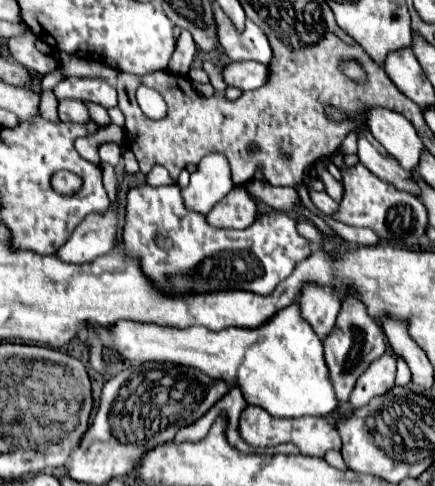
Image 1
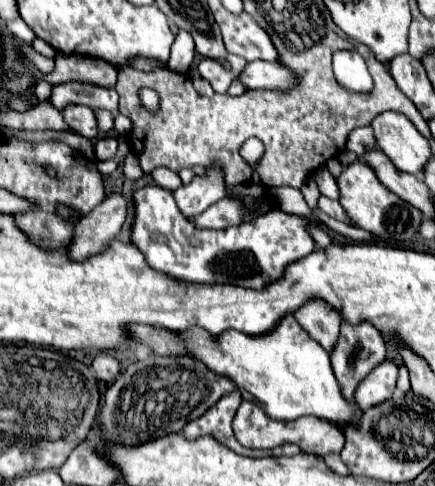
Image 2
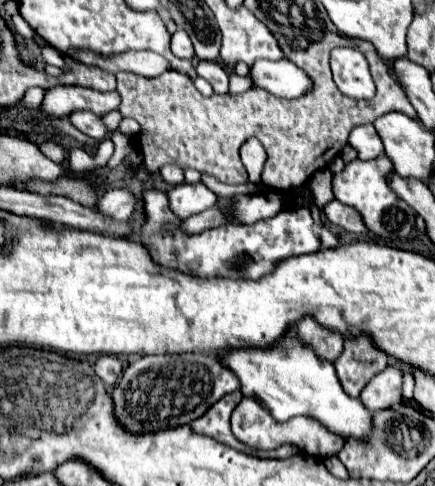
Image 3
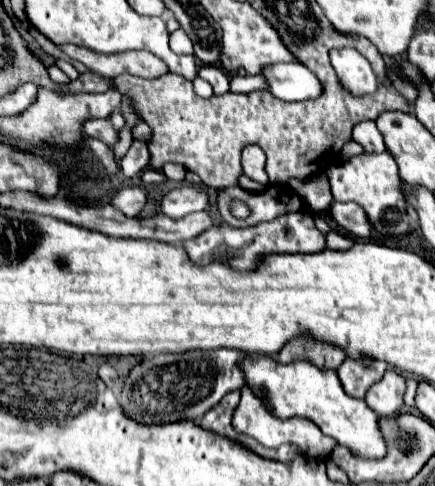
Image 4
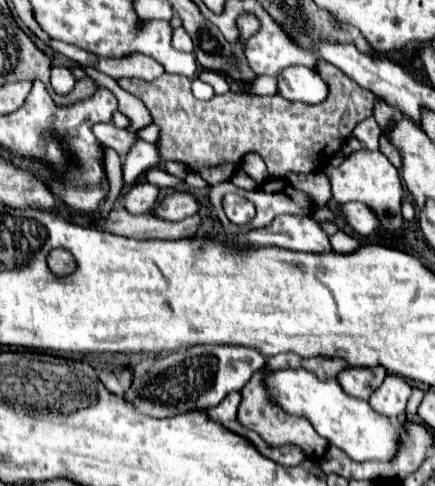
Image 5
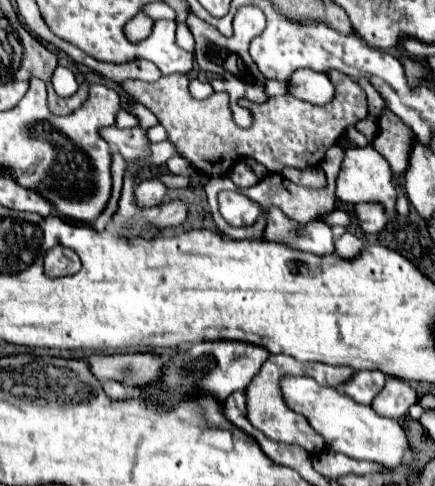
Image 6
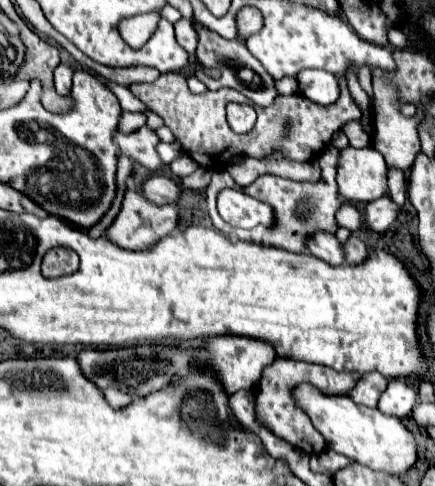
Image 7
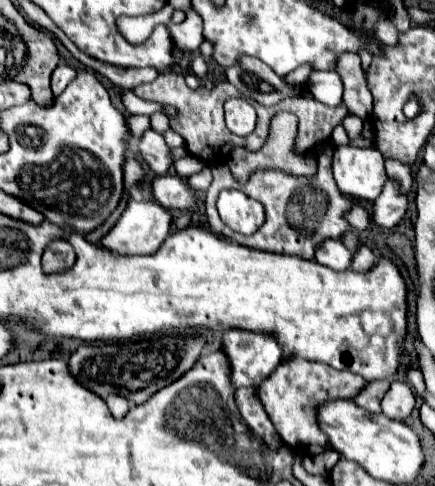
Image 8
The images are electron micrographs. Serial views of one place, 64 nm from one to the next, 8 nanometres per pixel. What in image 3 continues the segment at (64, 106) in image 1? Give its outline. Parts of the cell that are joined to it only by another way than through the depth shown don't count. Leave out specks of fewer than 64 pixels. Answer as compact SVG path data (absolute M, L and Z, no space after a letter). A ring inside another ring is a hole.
M74 112L70 118L72 118L70 122L72 122L80 132L84 132L84 134L96 138L96 140L104 140L104 138L108 136L108 128L106 128L106 124L102 122L102 118L96 116L96 114L92 114L92 112Z

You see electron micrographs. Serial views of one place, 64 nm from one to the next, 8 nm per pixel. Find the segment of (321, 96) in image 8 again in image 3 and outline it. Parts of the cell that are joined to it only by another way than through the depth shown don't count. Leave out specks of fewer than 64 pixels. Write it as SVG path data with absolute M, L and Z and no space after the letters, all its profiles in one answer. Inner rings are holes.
M258 60L252 66L250 76L256 86L268 90L278 98L288 98L288 100L300 98L314 88L310 76L290 60L278 60L278 62Z

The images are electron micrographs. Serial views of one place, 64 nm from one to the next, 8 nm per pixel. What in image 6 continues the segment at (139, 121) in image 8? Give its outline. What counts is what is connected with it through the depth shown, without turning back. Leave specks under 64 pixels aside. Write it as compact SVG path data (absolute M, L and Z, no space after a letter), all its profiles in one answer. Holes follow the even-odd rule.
M120 110L116 116L116 126L118 128L134 128L134 126L138 126L138 118L128 110Z

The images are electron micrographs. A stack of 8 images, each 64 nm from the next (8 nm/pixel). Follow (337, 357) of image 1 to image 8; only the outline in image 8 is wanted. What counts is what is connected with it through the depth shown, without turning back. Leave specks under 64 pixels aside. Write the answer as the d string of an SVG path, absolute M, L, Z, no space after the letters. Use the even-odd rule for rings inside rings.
M388 380L370 382L368 388L364 388L364 390L354 398L354 402L356 402L358 406L362 406L364 410L368 410L368 412L380 414L380 400L382 400L384 392L388 392L388 388L390 388L390 382L388 382Z

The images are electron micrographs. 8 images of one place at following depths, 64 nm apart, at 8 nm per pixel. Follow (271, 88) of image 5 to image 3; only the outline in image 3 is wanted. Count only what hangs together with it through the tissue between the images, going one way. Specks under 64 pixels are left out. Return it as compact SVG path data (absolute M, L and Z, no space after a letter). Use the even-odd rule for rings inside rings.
M232 74L232 76L230 76L230 92L232 92L232 94L250 90L252 86L254 86L254 82L252 82L250 76L238 76L238 74Z

